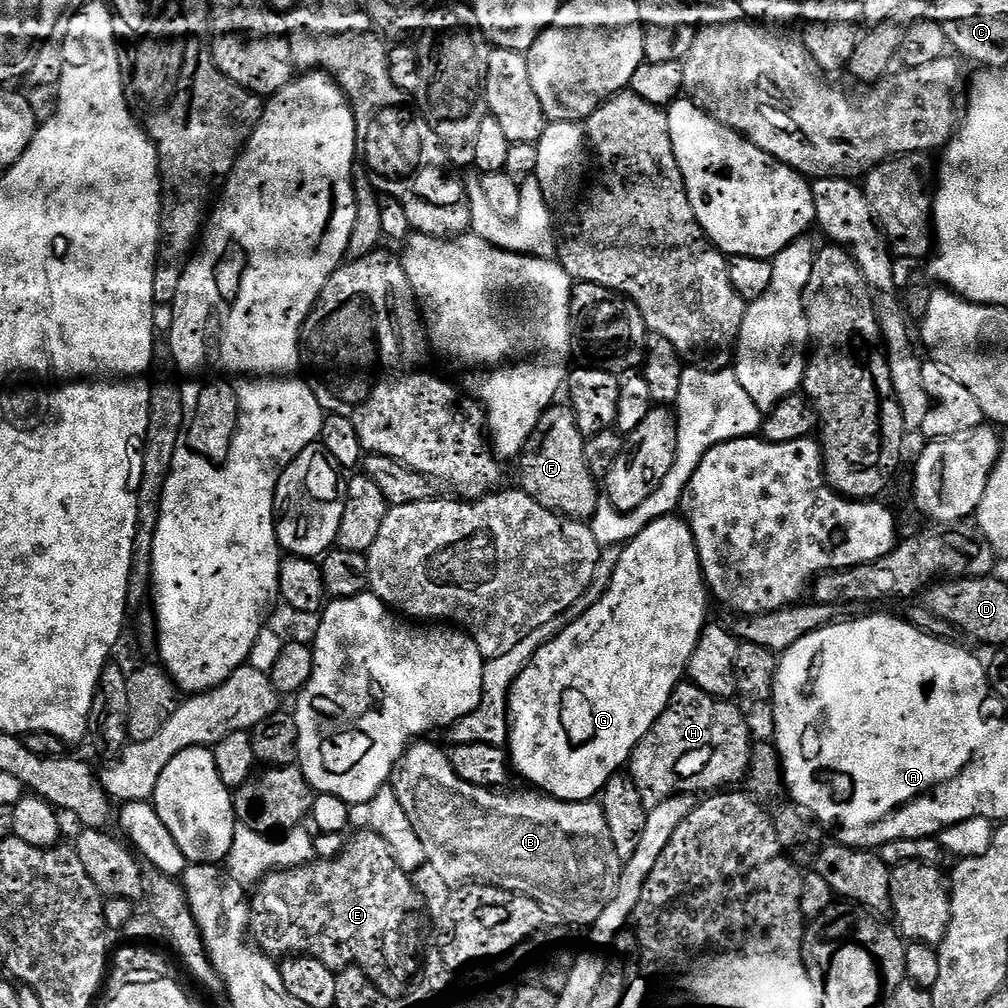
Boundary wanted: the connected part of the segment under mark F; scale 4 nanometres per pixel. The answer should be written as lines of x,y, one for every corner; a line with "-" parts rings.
564,402
553,403
542,414
527,446
518,457
519,487
527,496
534,498
534,502
546,506
552,512
569,516
571,520
591,521
600,505
602,492
592,471
588,469
585,443
586,437
578,430
578,422
571,408

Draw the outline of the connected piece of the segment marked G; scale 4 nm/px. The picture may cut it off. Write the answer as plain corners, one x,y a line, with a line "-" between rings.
676,514
659,516
657,520
651,520
636,537
623,545
621,561
618,562
613,580
600,601
587,608
571,624
567,624
553,640
541,646
532,656
531,662
516,675
507,698
510,727
506,745
515,771
517,768
532,783
529,785
535,786
541,793
555,796
558,800
591,800
603,792
607,780
617,775
623,769
620,768
623,764
625,767
631,761
632,752
638,746
638,742
654,726
656,719
667,710
672,691
685,679
688,663
694,654
694,646
698,646
698,638
709,619
708,600
710,601
708,585
704,582
704,572
700,568
698,550
694,546
694,538
688,523

